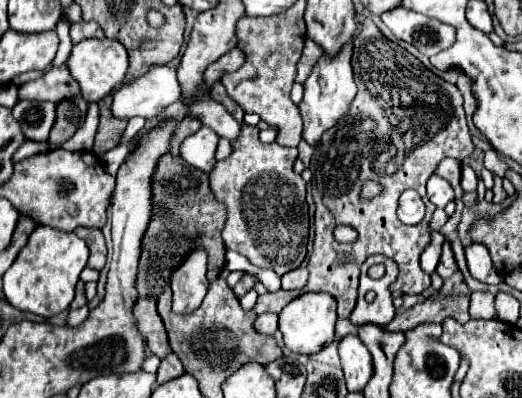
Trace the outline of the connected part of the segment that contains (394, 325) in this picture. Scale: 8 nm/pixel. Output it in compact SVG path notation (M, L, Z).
M439 295L435 299L425 299L423 303L397 313L395 319L385 325L385 329L407 331L423 321L441 323L445 317L453 317L461 323L469 321L469 295Z

